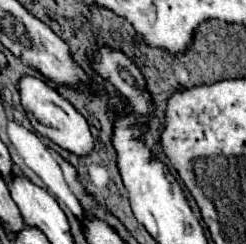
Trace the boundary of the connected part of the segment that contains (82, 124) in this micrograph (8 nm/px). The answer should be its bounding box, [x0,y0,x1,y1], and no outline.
[19,76,93,156]

